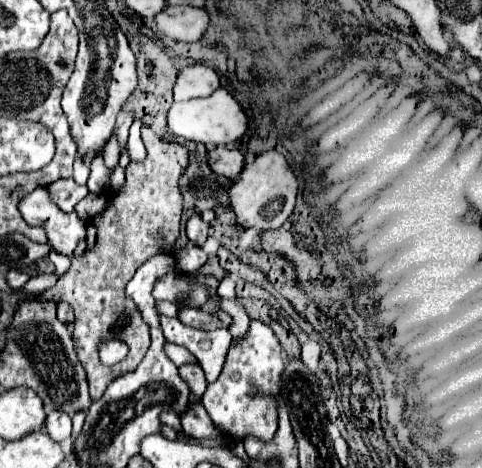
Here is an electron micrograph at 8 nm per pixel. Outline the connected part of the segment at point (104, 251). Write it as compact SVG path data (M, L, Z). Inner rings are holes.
M143 127L141 135L143 135L143 143L147 147L147 159L143 163L129 163L129 167L125 169L127 181L125 181L123 189L117 193L117 197L109 199L103 213L89 219L89 223L87 223L87 249L83 253L83 257L79 257L79 259L73 257L71 269L63 277L59 277L59 281L51 289L23 299L23 301L53 301L53 303L65 301L75 309L73 343L77 349L79 361L83 363L83 367L87 371L89 393L91 393L93 401L97 397L101 397L101 393L105 391L105 385L109 385L109 381L113 381L113 377L119 377L121 373L133 371L141 363L141 359L145 357L145 353L149 349L149 327L141 321L141 313L137 313L137 307L125 297L125 285L143 261L147 261L155 253L171 253L175 239L179 237L179 219L181 219L183 203L181 203L181 193L179 193L177 181L179 181L181 169L185 169L189 151L179 143L163 143L151 129ZM103 339L125 341L129 345L129 355L113 367L103 365L97 355L97 347Z

